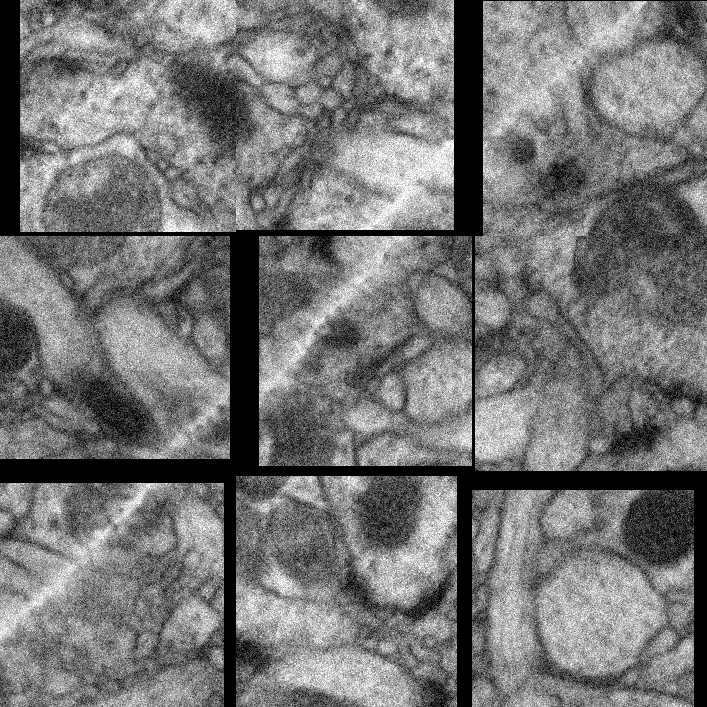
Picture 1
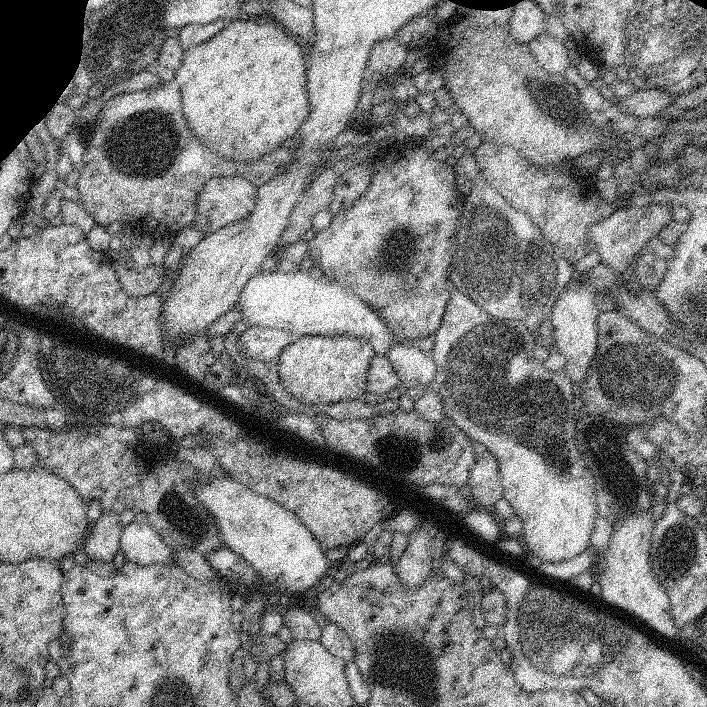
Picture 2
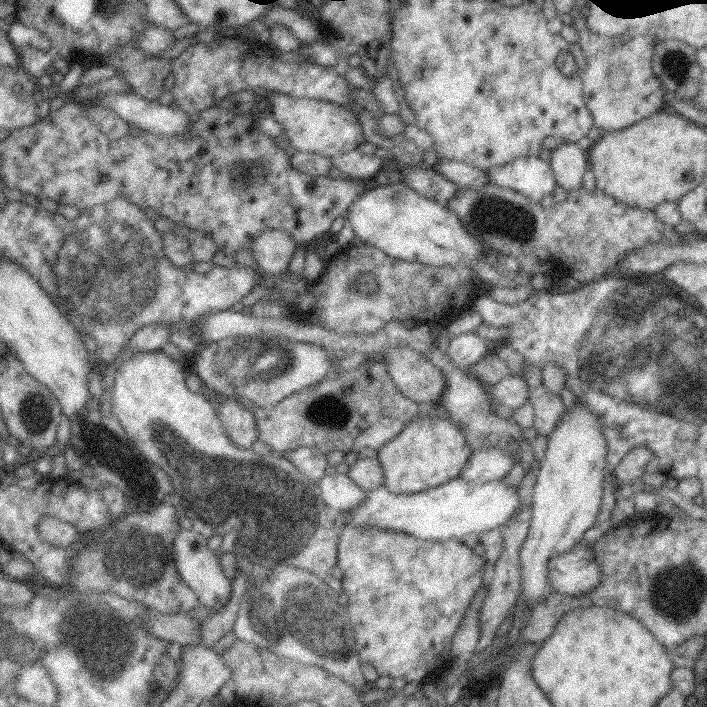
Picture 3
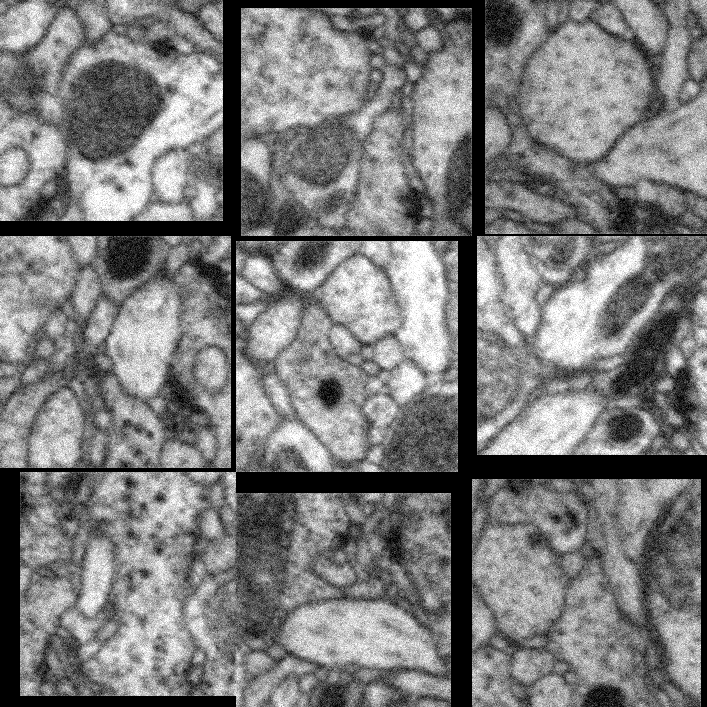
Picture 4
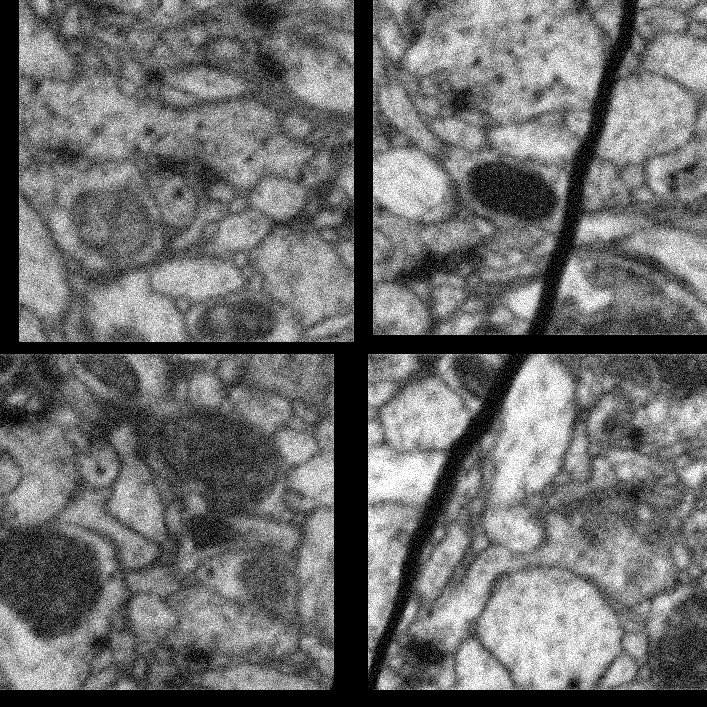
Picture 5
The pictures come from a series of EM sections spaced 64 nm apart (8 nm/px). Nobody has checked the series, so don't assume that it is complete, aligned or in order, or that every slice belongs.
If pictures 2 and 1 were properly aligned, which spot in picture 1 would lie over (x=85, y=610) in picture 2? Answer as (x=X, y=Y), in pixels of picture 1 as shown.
(x=547, y=35)

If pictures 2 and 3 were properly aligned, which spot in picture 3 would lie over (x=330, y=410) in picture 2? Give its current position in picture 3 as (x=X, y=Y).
(x=406, y=424)

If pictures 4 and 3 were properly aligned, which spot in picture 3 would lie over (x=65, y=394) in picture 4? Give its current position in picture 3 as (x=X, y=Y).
(x=354, y=138)

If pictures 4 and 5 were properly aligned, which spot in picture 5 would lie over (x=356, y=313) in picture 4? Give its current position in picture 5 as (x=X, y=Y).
(x=412, y=412)

